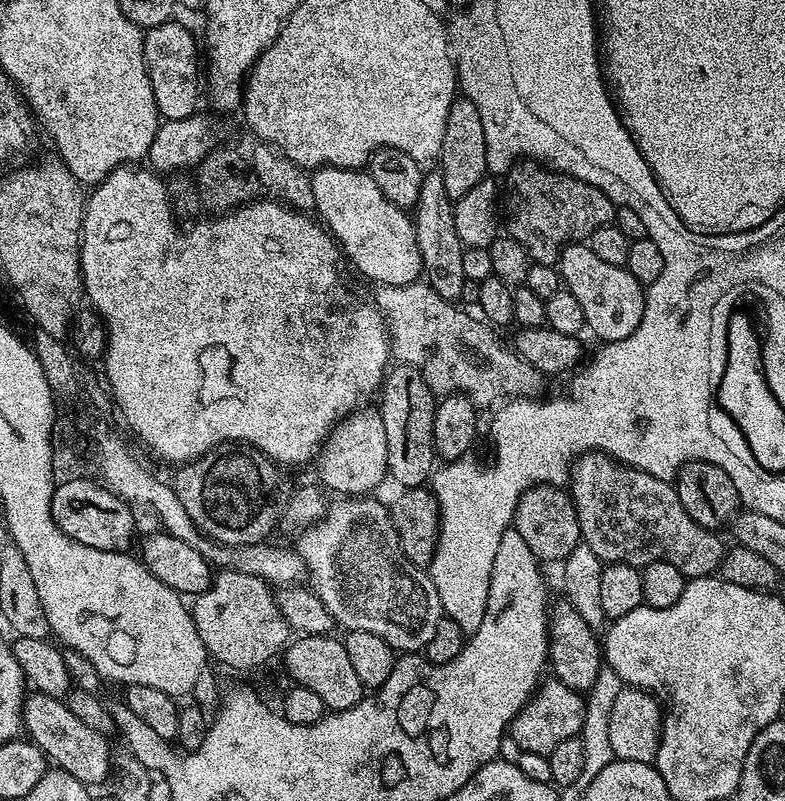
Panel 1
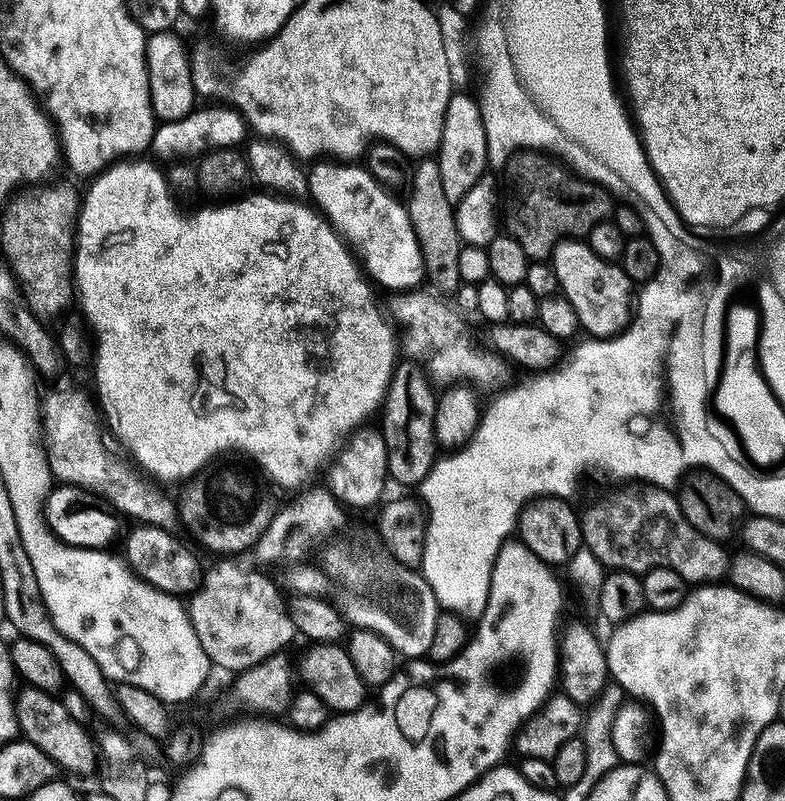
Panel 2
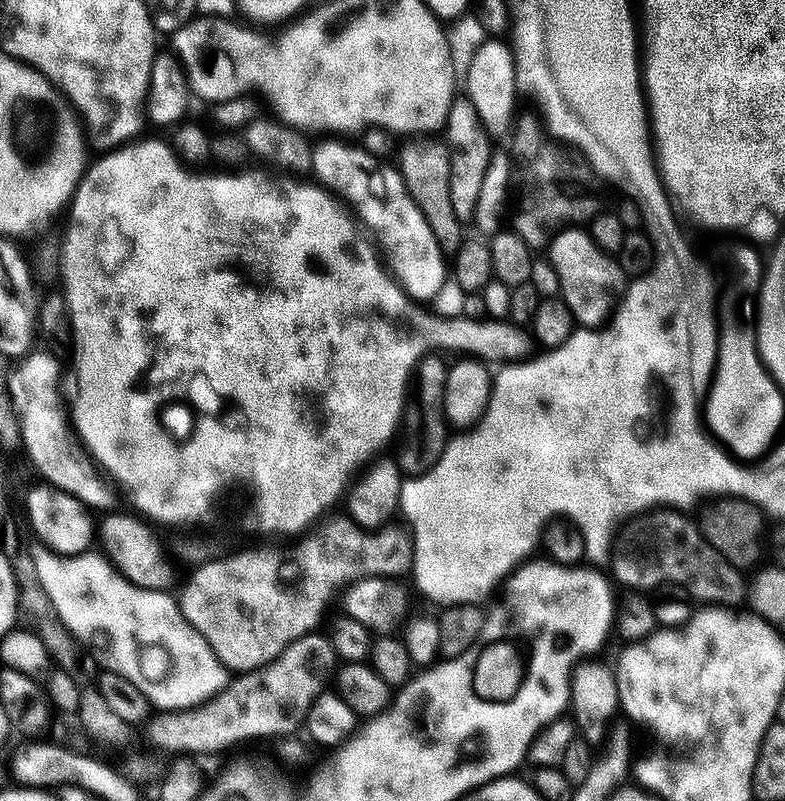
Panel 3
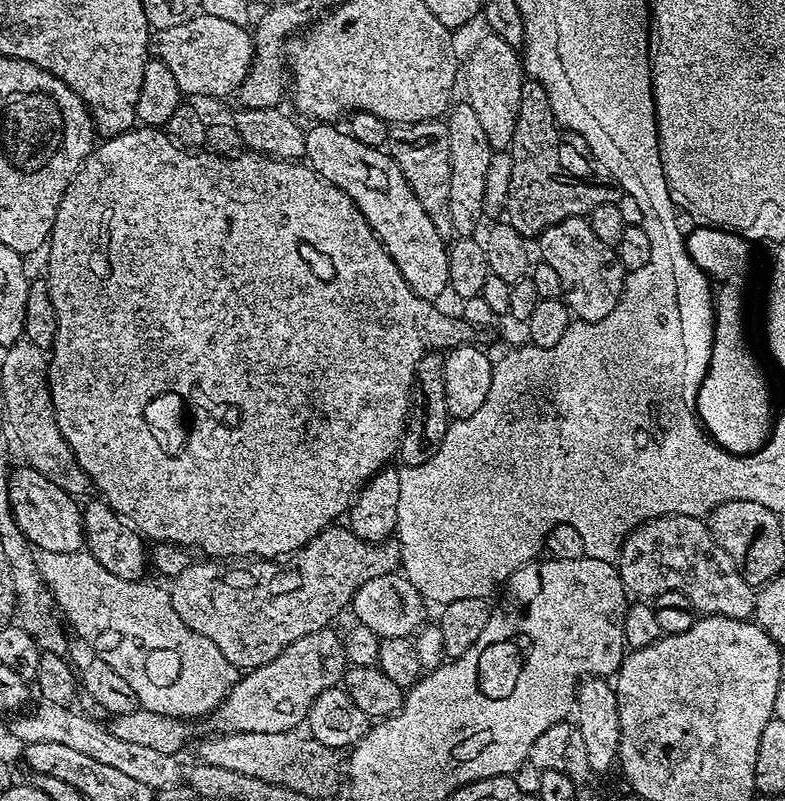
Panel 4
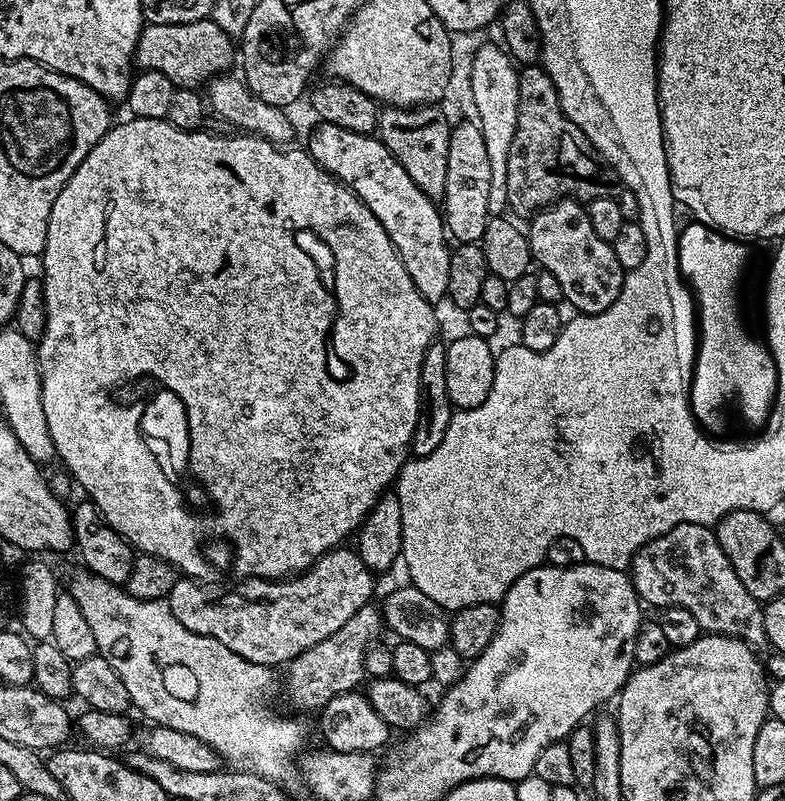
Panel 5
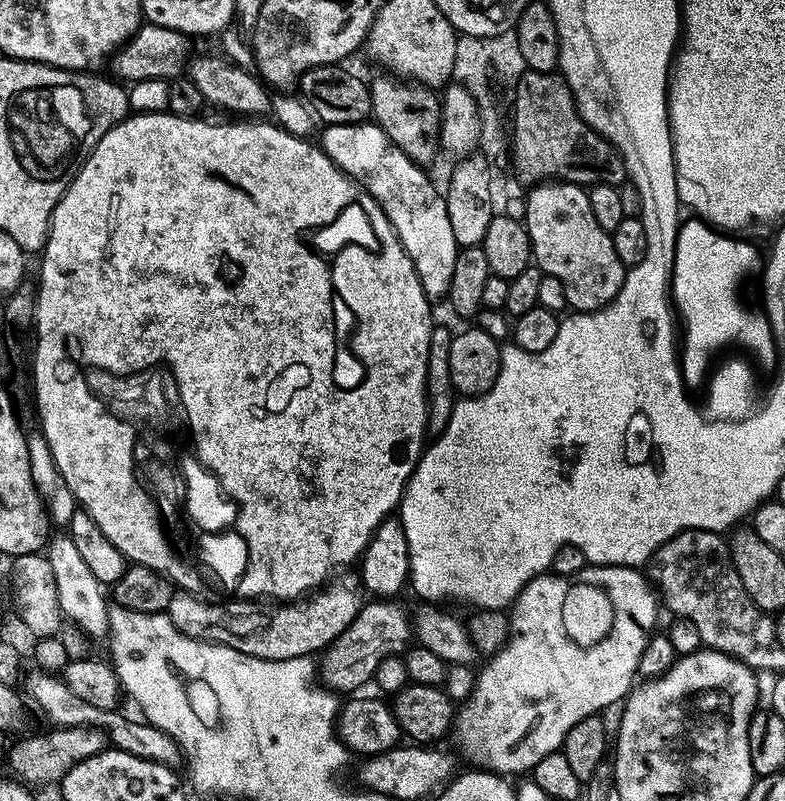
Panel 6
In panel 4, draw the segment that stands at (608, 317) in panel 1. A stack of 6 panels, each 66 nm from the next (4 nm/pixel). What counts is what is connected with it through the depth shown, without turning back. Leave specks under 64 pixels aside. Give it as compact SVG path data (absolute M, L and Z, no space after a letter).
M582 216L566 218L561 224L550 226L538 237L543 263L554 266L562 281L562 297L568 311L577 321L605 320L624 293L626 273L614 248L606 246L595 236L594 230Z

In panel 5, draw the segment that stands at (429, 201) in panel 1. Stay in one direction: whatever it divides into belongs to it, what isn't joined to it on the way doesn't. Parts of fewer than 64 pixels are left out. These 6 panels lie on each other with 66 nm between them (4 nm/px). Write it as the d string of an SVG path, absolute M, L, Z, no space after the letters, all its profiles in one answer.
M436 106L414 108L385 107L380 113L378 139L390 150L390 154L414 178L414 182L427 196L443 197L446 190L446 162L448 161L448 140L453 125Z

